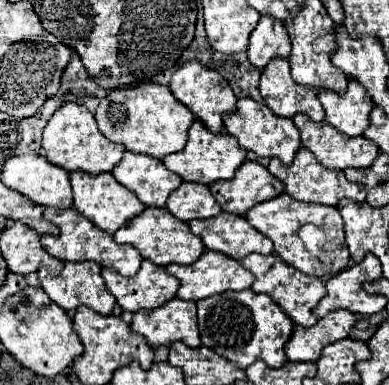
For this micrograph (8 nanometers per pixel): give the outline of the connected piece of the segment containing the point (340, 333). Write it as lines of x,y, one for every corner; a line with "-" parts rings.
337,309
327,317
319,319
313,327
295,327
289,343
285,345
285,355
289,361
317,361
321,349
329,343
349,337
355,325
355,315
347,309

